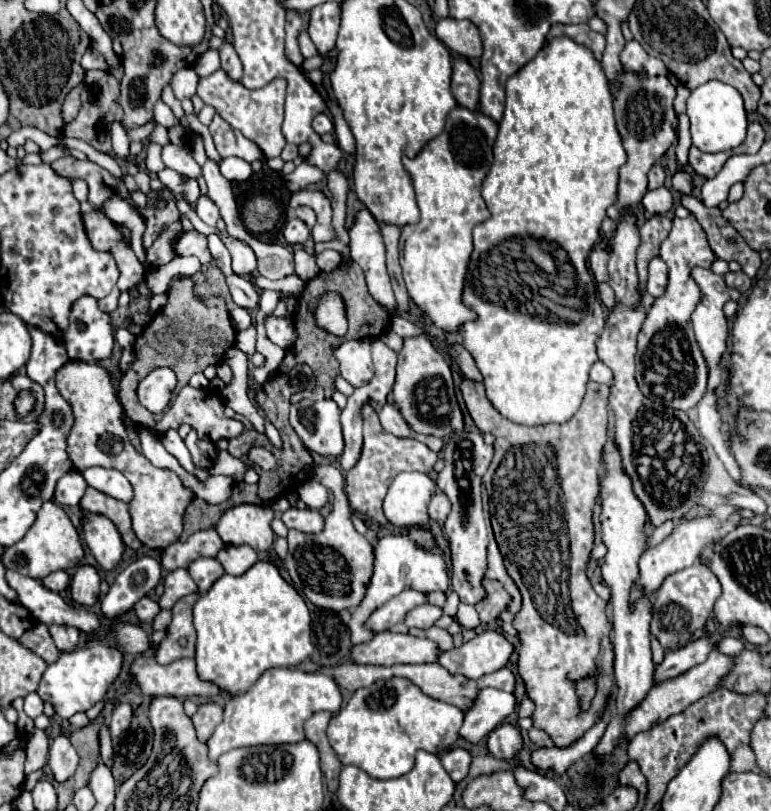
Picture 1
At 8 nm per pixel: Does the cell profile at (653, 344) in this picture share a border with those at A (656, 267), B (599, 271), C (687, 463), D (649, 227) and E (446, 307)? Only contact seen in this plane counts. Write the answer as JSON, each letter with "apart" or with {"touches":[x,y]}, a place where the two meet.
{"A":{"touches":[667,275]},"B":"apart","C":{"touches":[636,380]},"D":{"touches":[666,238]},"E":"apart"}

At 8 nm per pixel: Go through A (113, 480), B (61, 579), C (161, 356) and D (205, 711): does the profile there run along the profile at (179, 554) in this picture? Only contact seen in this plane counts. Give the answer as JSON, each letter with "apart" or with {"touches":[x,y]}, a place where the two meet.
{"A":{"touches":[119,472]},"B":"apart","C":{"touches":[118,393]},"D":"apart"}

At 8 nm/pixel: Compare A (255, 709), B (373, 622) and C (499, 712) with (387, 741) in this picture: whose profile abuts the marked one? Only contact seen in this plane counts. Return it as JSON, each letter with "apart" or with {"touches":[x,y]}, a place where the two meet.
{"A":{"touches":[340,708]},"B":"apart","C":{"touches":[461,723]}}

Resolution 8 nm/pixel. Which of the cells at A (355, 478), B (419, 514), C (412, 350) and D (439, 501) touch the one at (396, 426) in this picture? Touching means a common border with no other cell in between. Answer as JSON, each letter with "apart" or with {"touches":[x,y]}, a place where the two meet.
{"A":{"touches":[390,432]},"B":"apart","C":{"touches":[405,420]},"D":"apart"}

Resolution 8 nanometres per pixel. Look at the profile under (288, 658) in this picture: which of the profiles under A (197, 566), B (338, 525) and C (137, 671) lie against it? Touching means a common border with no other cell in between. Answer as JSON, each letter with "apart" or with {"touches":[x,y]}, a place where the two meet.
{"A":{"touches":[212,584]},"B":{"touches":[297,591]},"C":{"touches":[208,680]}}

